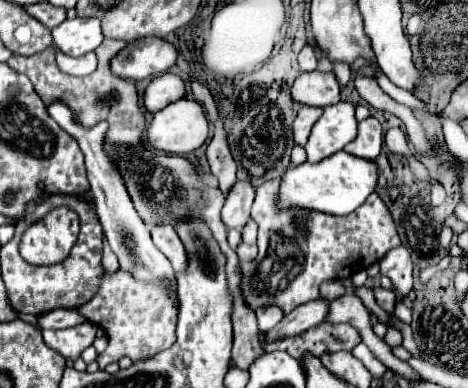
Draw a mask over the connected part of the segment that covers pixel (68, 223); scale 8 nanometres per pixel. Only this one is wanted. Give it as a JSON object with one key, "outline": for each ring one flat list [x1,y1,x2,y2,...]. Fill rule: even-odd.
{"outline":[[67,208,49,212,41,222,31,226,21,240,21,256,31,264,63,262,79,234,79,218]]}

